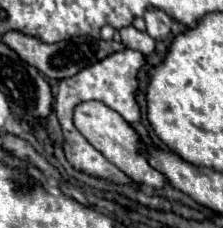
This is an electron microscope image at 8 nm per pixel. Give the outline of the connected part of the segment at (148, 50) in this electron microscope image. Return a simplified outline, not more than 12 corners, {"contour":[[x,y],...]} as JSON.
{"contour":[[134,26],[120,30],[122,44],[146,56],[156,52],[156,42]]}

